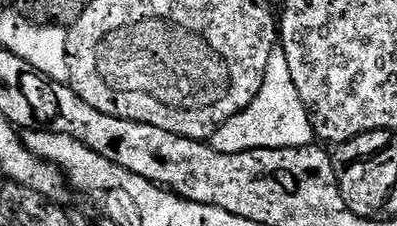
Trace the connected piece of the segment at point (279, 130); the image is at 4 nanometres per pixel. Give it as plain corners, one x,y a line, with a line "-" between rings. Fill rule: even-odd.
273,63
268,67
261,91
261,100
256,100
247,110
236,114
225,127
213,135
213,146
226,154
240,154
258,149
286,149
311,146
315,142
312,119
305,103
298,95
297,86
285,63

